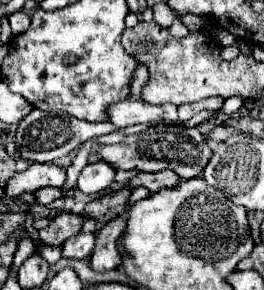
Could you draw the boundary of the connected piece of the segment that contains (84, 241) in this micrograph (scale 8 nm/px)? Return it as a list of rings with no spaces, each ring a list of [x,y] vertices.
[[[79,233],[77,237],[65,241],[65,245],[61,247],[63,257],[69,259],[87,259],[91,251],[93,251],[93,233]]]

